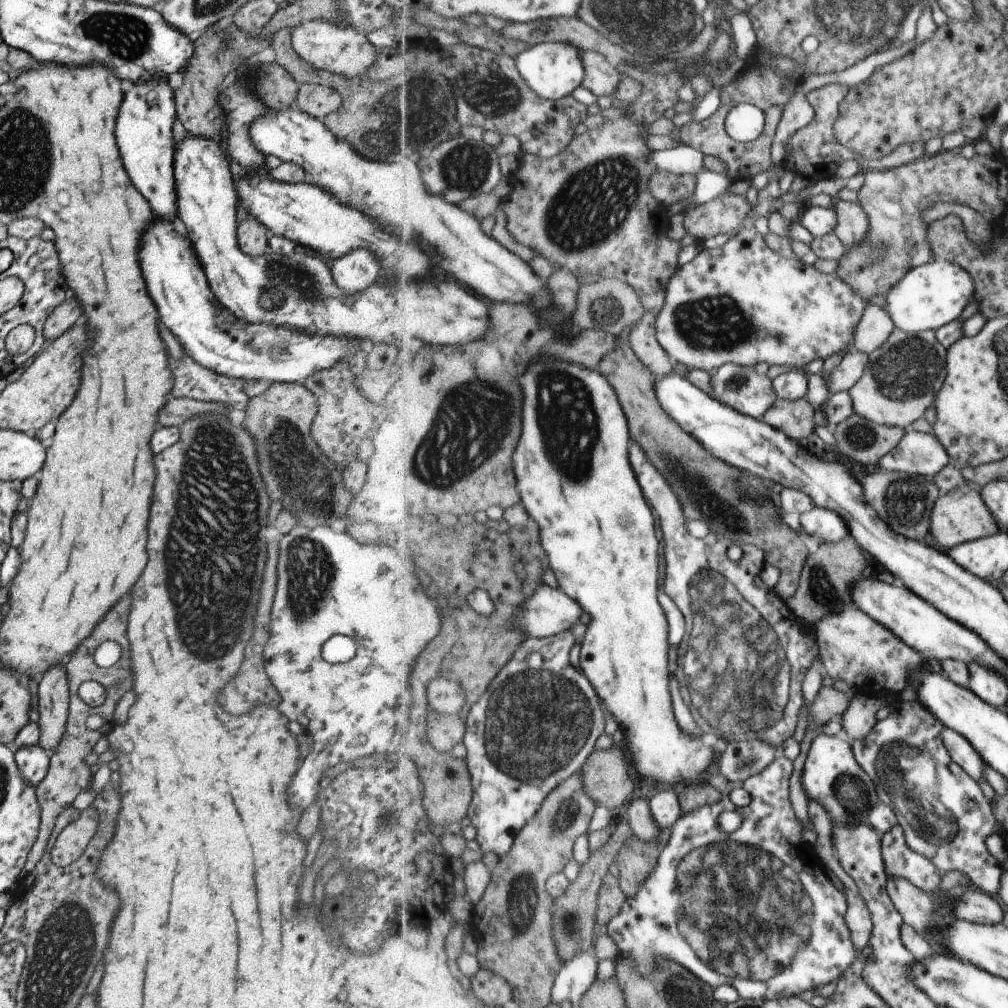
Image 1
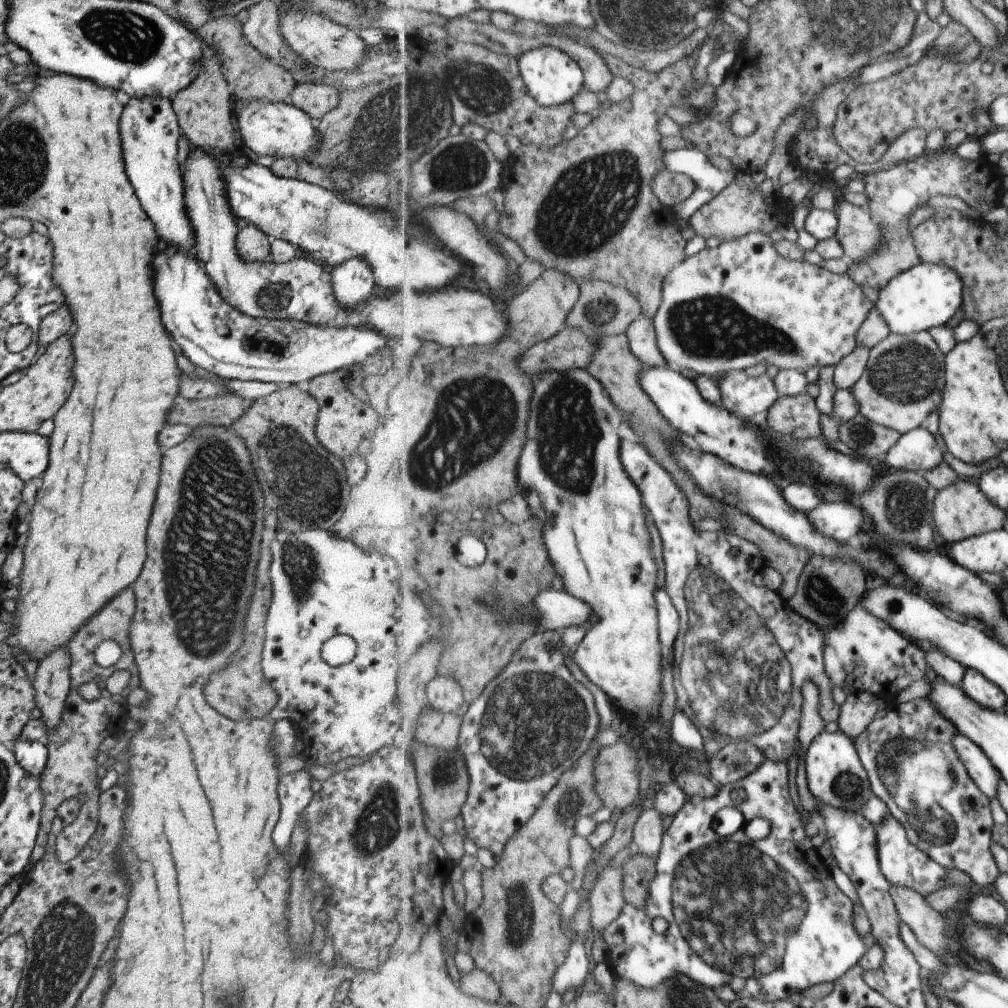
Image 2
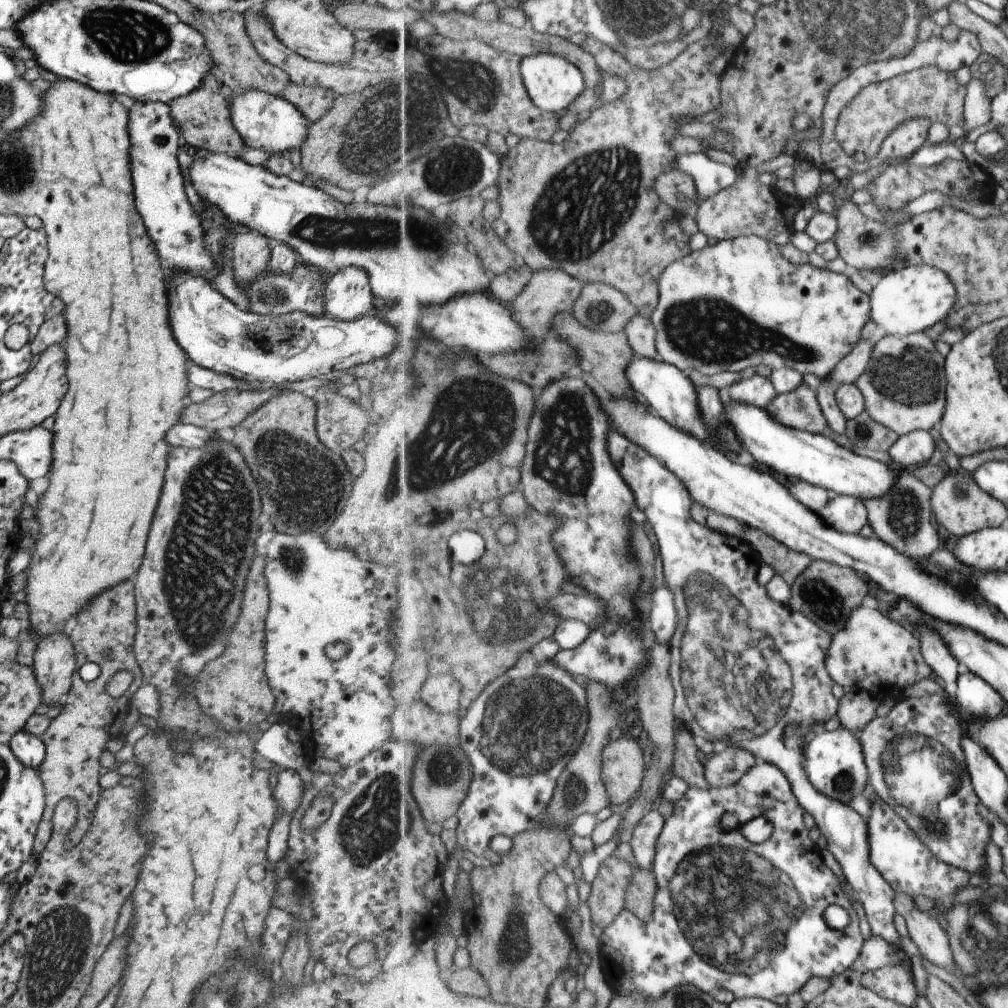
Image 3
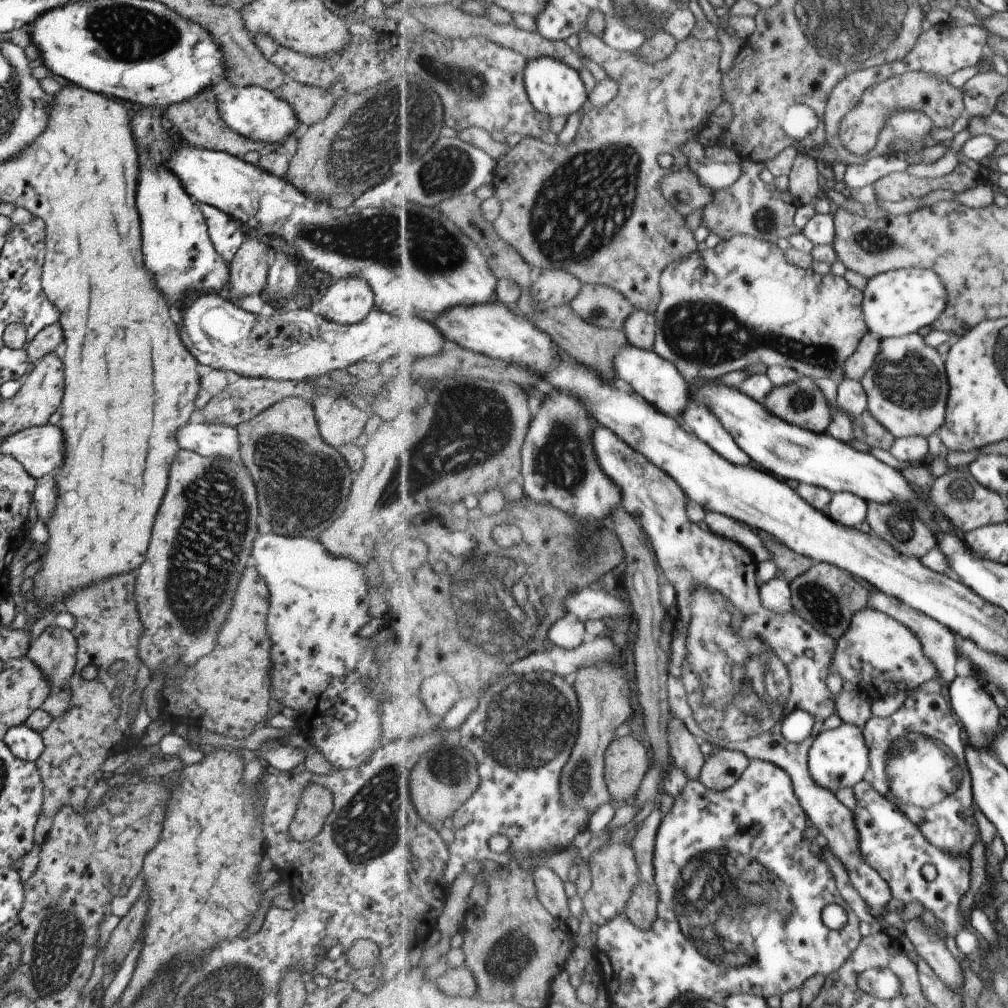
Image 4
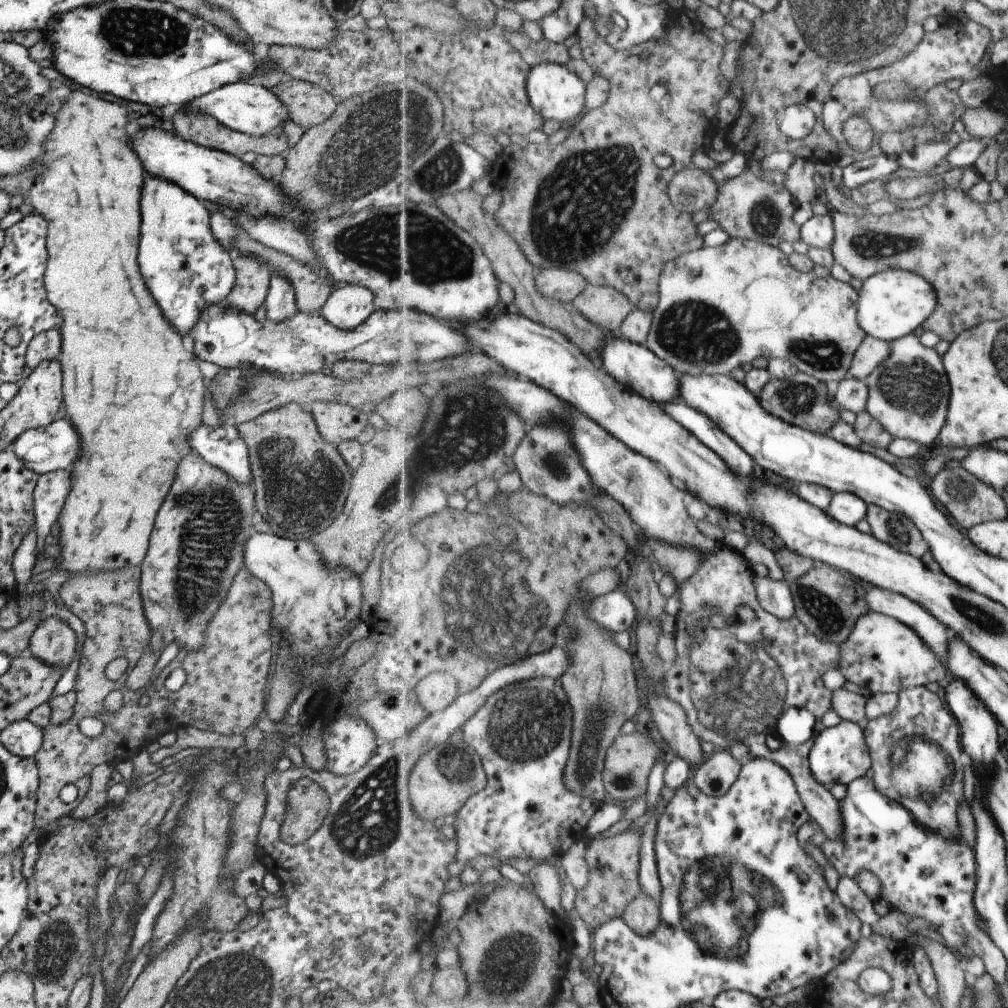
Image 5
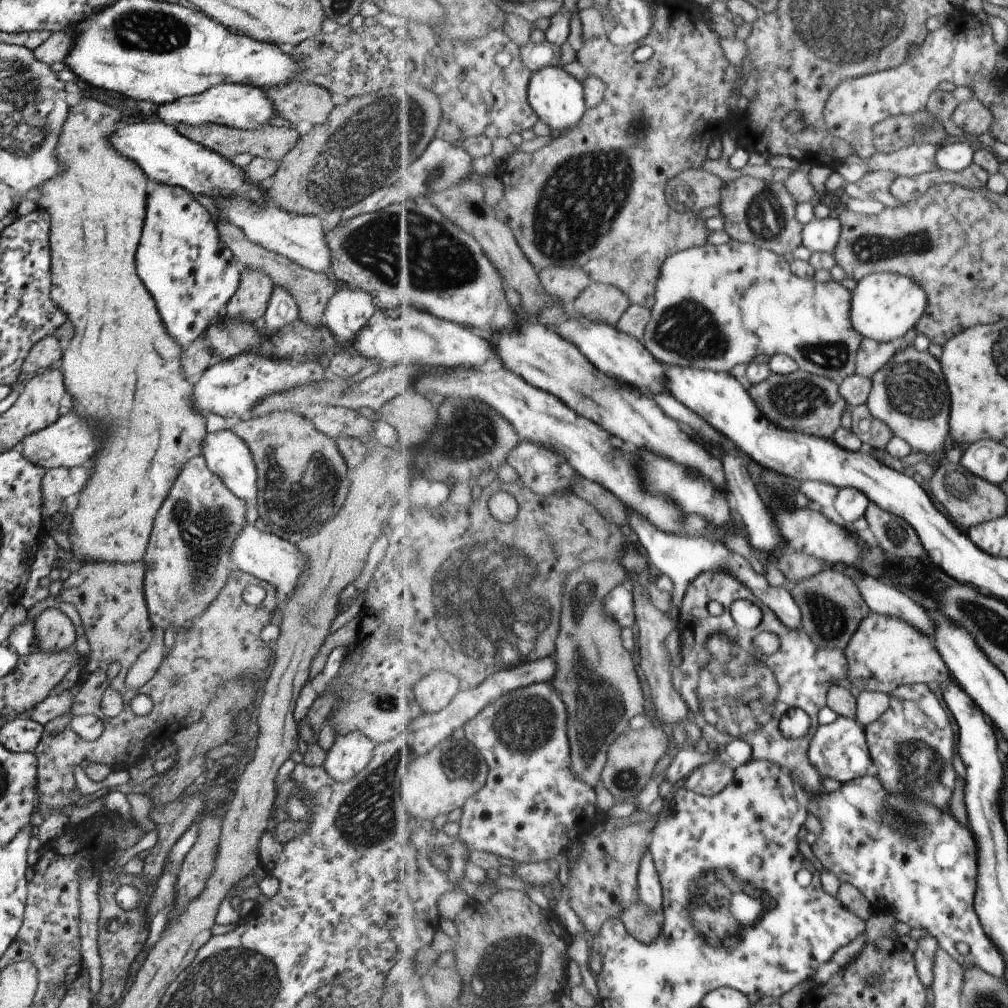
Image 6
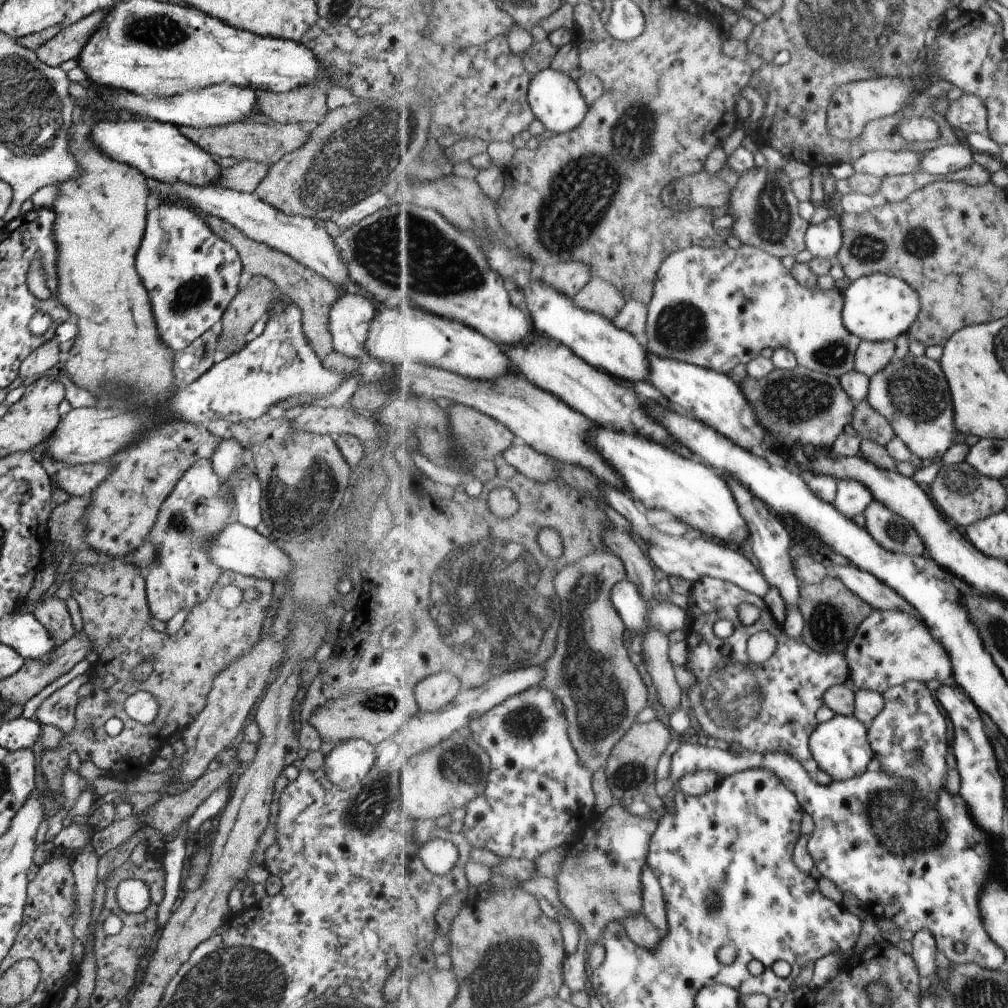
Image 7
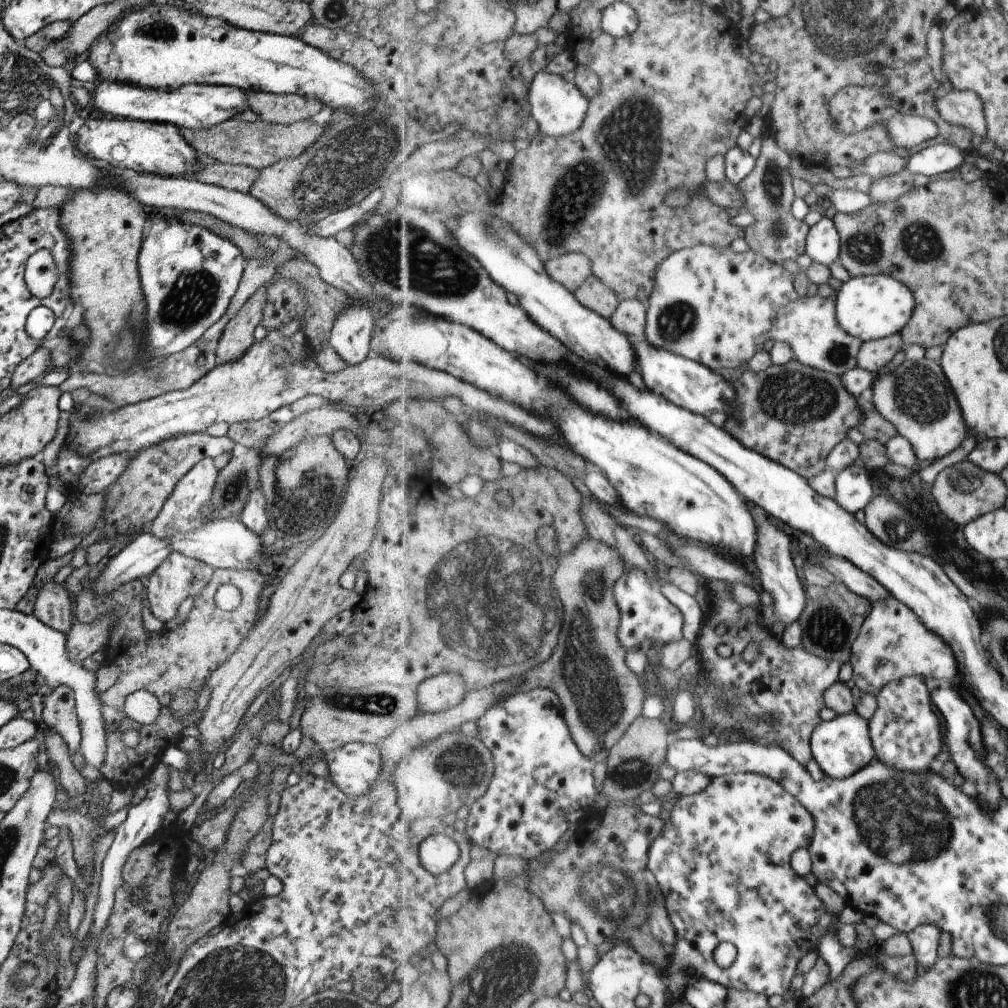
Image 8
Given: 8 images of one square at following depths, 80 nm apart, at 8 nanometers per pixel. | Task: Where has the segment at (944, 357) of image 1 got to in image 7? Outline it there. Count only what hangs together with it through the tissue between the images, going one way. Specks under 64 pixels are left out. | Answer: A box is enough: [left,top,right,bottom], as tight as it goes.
[868,352,962,463]

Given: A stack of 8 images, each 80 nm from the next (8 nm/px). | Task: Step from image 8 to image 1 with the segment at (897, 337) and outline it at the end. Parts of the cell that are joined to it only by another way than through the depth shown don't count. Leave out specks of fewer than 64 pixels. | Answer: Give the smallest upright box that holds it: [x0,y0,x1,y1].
[823,350,870,394]

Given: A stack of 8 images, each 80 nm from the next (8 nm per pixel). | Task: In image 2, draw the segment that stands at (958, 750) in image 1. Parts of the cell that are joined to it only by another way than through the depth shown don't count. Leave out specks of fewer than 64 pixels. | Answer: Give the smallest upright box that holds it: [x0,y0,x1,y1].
[954,733,1003,796]

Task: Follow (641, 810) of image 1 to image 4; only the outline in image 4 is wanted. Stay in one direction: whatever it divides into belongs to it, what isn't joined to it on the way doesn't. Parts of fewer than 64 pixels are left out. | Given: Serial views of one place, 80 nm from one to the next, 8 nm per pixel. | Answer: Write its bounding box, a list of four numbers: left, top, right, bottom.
[632,808,664,883]

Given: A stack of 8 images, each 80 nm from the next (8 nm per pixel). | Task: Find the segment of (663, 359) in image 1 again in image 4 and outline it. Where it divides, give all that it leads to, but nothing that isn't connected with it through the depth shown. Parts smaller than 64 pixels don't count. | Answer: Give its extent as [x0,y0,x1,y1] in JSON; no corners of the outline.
[624,310,657,351]

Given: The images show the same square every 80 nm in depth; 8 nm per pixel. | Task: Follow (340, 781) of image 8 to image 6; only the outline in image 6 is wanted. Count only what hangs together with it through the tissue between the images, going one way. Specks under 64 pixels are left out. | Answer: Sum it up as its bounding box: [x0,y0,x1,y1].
[323,731,375,782]

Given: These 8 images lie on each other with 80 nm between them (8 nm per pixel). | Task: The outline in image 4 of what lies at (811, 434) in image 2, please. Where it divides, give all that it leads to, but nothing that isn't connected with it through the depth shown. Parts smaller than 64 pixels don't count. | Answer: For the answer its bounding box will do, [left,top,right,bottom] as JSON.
[766,376,834,432]

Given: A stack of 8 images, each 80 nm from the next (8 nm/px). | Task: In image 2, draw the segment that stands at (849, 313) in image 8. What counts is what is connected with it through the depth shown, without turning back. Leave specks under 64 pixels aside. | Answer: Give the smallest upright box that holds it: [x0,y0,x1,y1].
[877,263,965,335]

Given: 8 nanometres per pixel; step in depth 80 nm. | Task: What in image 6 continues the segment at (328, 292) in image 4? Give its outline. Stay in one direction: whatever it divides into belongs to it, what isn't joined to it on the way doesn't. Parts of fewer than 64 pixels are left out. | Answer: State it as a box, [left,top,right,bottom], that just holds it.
[321,288,376,348]

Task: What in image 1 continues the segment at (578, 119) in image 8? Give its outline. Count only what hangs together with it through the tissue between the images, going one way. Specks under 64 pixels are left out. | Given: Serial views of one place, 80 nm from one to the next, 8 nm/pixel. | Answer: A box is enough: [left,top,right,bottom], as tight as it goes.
[517,40,587,102]

